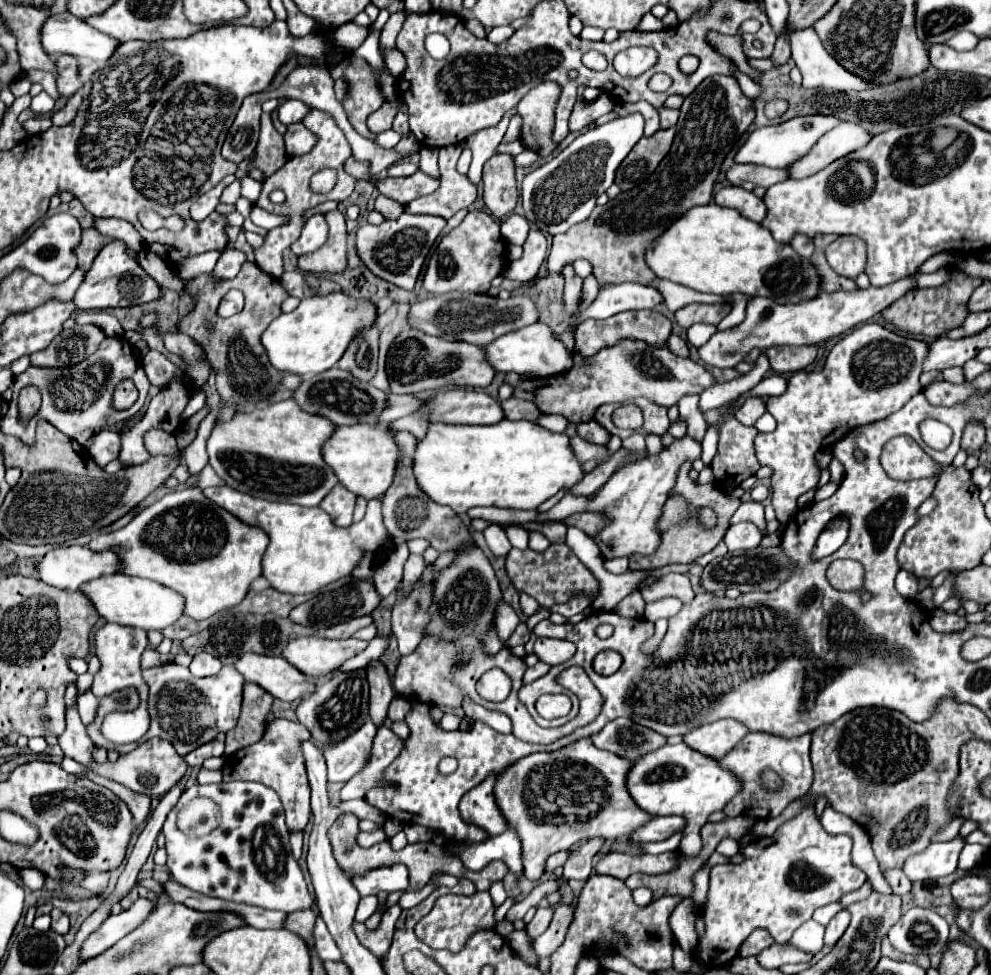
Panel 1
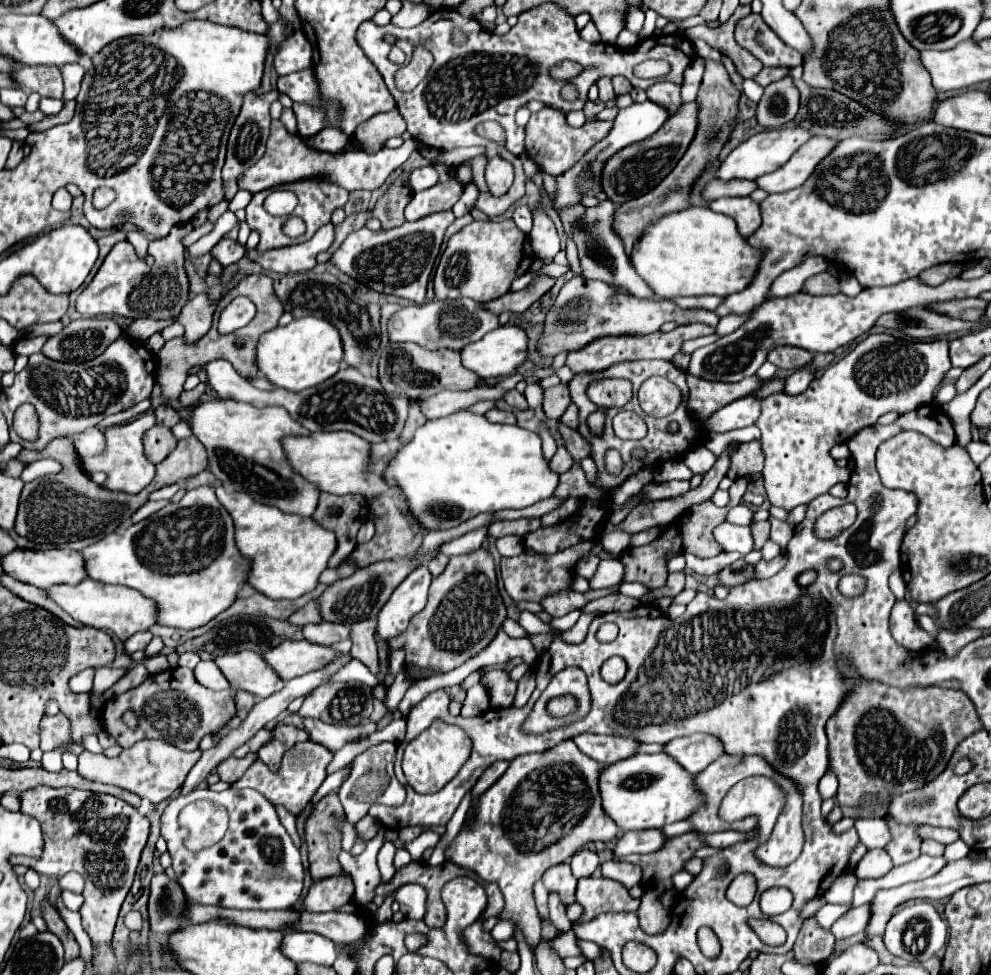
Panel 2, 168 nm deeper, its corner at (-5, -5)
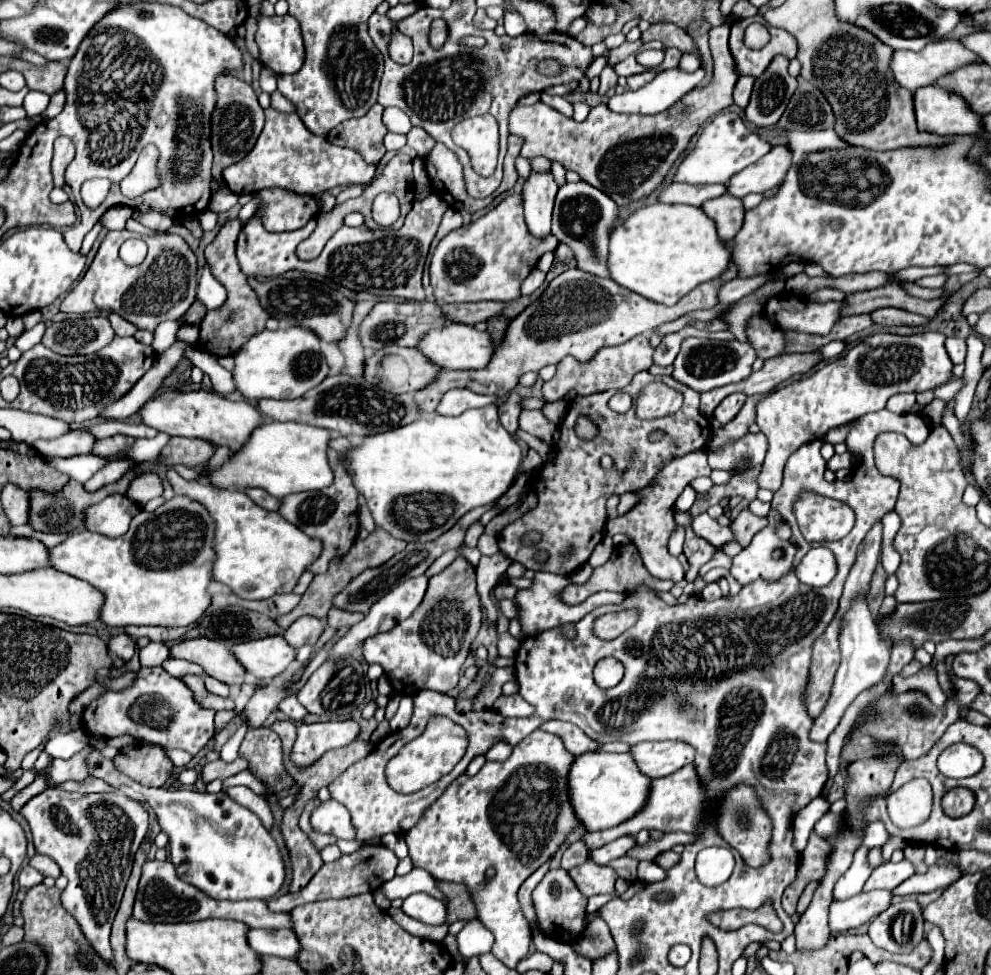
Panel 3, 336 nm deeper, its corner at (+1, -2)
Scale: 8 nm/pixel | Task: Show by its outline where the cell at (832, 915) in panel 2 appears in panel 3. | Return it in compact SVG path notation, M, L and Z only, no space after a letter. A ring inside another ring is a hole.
M859 847L855 851L853 865L849 867L849 871L835 885L835 891L833 891L835 901L845 901L845 899L857 895L863 889L867 877L871 875L871 867L867 865L867 851L869 851L867 847Z

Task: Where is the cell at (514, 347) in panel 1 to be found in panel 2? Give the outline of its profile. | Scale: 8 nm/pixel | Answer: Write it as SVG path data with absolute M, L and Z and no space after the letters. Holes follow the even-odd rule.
M501 326L487 332L481 340L459 350L465 368L479 378L503 378L513 374L527 354L527 334L517 326Z

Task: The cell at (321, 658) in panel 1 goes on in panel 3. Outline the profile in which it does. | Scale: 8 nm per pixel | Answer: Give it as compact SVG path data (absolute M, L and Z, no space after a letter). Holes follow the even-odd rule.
M281 635L275 637L265 637L241 645L231 647L239 663L259 679L273 679L281 675L285 669L289 669L295 663L297 649L289 647Z

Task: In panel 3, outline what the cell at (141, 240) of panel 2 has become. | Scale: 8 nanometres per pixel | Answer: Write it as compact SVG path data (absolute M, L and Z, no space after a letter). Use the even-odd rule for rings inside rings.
M111 207L103 213L101 221L115 221L115 229L125 229L125 221L131 217L131 209L129 207Z

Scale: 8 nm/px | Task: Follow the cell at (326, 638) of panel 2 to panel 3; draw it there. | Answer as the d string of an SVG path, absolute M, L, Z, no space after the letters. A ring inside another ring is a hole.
M301 617L297 619L287 631L285 631L285 639L289 645L293 645L295 649L299 649L301 645L305 643L315 643L323 629L325 629L325 621L323 619L317 619L317 617Z

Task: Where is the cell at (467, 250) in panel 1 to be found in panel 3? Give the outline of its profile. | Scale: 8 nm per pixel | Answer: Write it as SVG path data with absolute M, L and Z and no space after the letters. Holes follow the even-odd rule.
M509 195L503 199L497 207L493 207L485 217L469 223L469 227L459 227L451 231L447 237L443 237L433 253L431 259L431 287L435 291L435 299L439 303L463 303L463 301L513 301L519 299L519 287L521 281L529 275L529 271L535 267L539 257L547 251L555 251L559 241L555 235L549 235L545 239L537 239L529 233L525 221L523 221L523 207L519 195Z

